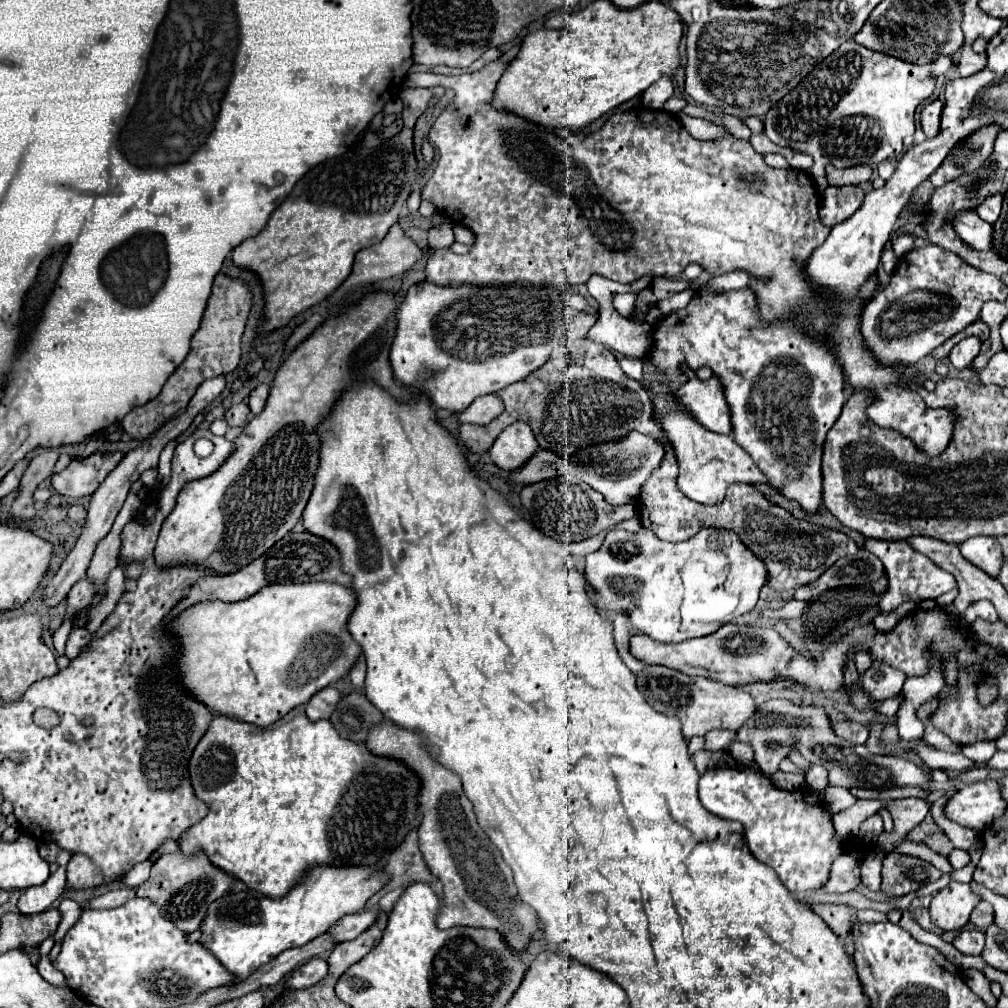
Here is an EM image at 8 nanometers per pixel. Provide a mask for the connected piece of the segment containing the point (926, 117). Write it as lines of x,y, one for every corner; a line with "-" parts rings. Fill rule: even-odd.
934,100
934,102
930,102
930,104
922,110
920,122
922,122
922,130
924,130
924,134
926,134
928,138
936,138
936,136
938,136
942,108
944,108
944,104
942,104
940,100

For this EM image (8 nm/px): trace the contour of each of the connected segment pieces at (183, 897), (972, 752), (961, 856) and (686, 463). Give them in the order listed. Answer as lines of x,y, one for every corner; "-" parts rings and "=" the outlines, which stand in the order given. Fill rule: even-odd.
176,850
168,856
160,856
154,862
150,878
136,892
142,898
150,898
168,920
172,920
180,930
190,934
206,918
208,906
214,900
218,900
232,886
232,882
234,882
234,878
228,876
226,872
218,870
216,866
212,866
204,854
186,858
184,854
180,854
=
976,742
976,744
972,744
972,746
964,746
962,752
964,752
968,758
972,758
974,762
982,764
982,762
986,762
986,760
990,760
990,758
994,756
996,744
994,744
994,742
=
954,848
954,850
948,854
948,860
950,860
950,864
954,864
954,868
964,868
964,866
970,862
970,854
968,854
966,850
=
650,380
650,390
654,398
656,412
660,416
660,424
668,434
670,444
676,450
678,462
680,462
680,476
678,476
678,488
692,500
700,504
718,504
724,500
724,492
732,482
750,482
750,484
770,484
766,474
754,464
748,452
744,452
742,446
734,442
728,434
716,434
706,430
696,418
692,418
686,408
676,402
674,390
670,390
668,384

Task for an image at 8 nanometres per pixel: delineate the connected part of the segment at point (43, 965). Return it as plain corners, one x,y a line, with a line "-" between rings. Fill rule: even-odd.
40,956
36,968
38,968
38,974
40,974
46,982
50,982
50,984
54,984
54,986
66,986
64,976
52,966
52,962
50,962
48,956

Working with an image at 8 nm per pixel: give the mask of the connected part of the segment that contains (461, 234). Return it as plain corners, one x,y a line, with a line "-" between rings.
456,226
454,228
454,236
456,236
456,242
462,242
462,244
474,244
474,232
466,226

